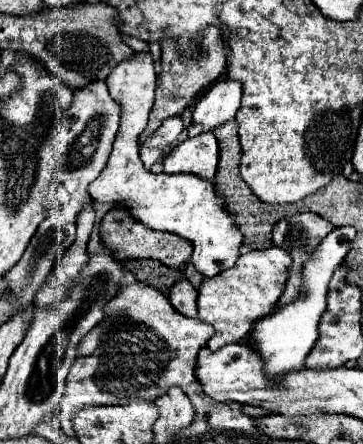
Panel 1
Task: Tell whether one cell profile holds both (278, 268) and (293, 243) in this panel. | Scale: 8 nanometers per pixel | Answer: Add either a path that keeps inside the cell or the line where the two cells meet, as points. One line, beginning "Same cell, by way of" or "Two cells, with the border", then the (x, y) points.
Two cells, with the border (273, 244), (286, 249), (292, 256), (285, 291), (282, 293), (278, 303), (276, 303), (275, 308)

